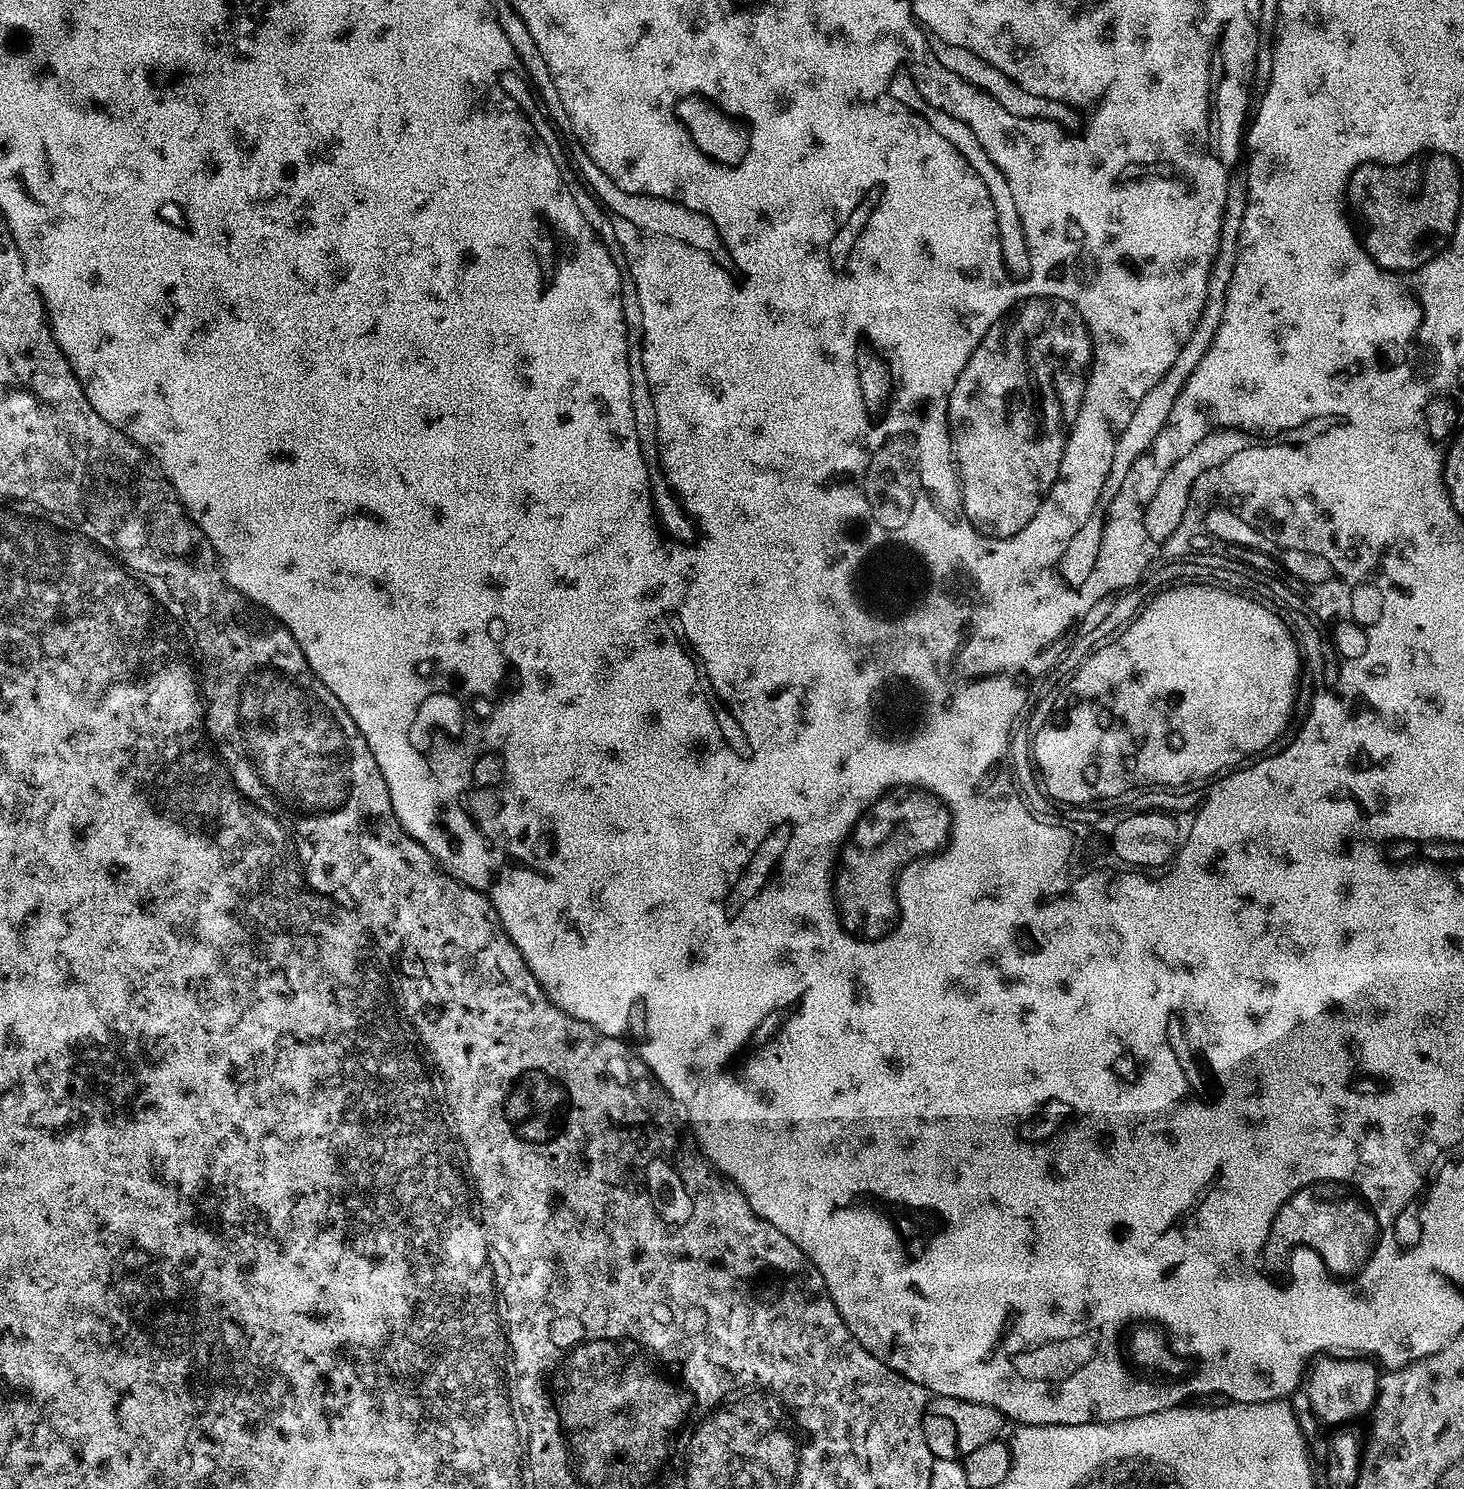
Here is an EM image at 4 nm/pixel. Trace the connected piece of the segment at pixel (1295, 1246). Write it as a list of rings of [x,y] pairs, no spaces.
[[[1316,1176],[1308,1184],[1292,1188],[1276,1204],[1276,1212],[1268,1220],[1268,1232],[1264,1232],[1264,1240],[1252,1256],[1252,1268],[1260,1268],[1260,1276],[1272,1288],[1284,1292],[1284,1288],[1292,1288],[1292,1260],[1296,1256],[1316,1256],[1320,1268],[1324,1268],[1324,1280],[1348,1288],[1372,1268],[1372,1260],[1380,1252],[1380,1240],[1384,1240],[1384,1224],[1380,1224],[1376,1204],[1368,1200],[1368,1192],[1356,1180],[1344,1180],[1344,1176]]]

